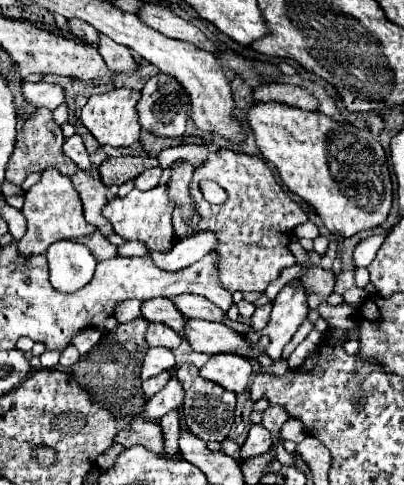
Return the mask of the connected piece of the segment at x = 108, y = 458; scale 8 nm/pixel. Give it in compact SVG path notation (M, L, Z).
M115 443L107 453L103 453L103 457L99 457L99 461L97 461L97 465L99 467L103 467L103 469L107 469L107 467L113 467L113 463L115 463L115 459L123 453L123 445L121 443Z

